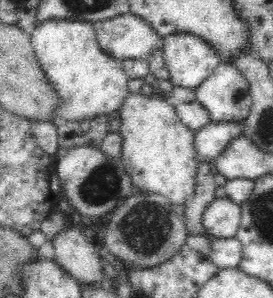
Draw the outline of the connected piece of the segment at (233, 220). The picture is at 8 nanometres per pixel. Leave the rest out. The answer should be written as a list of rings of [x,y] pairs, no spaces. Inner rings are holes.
[[[227,196],[215,198],[202,213],[202,226],[209,237],[235,238],[241,225],[241,206]]]

